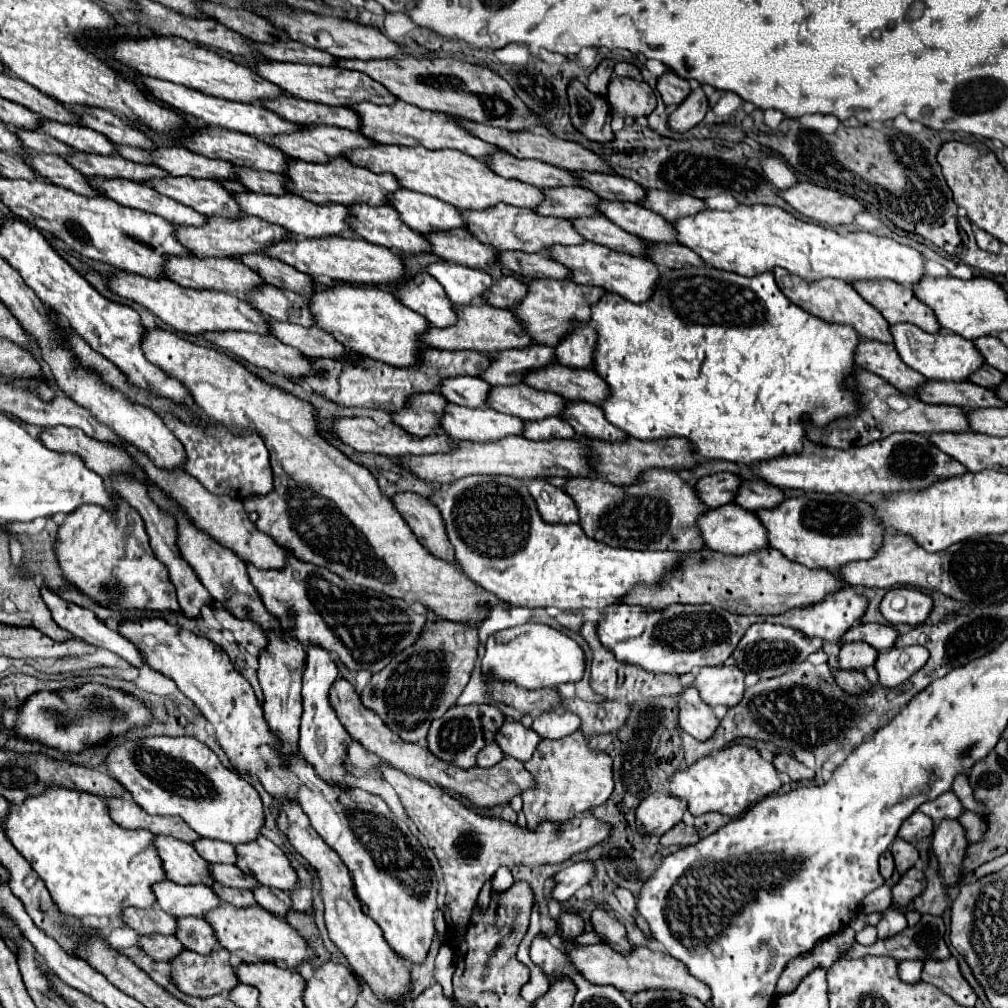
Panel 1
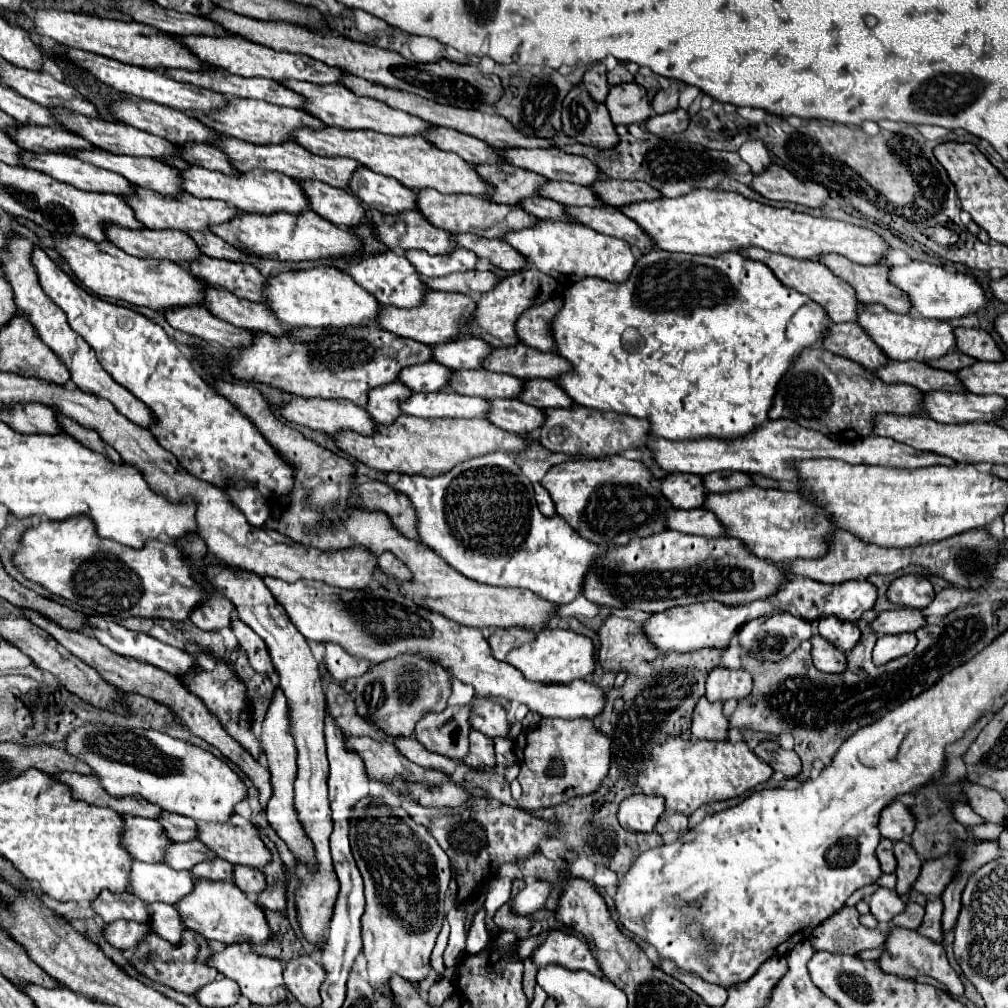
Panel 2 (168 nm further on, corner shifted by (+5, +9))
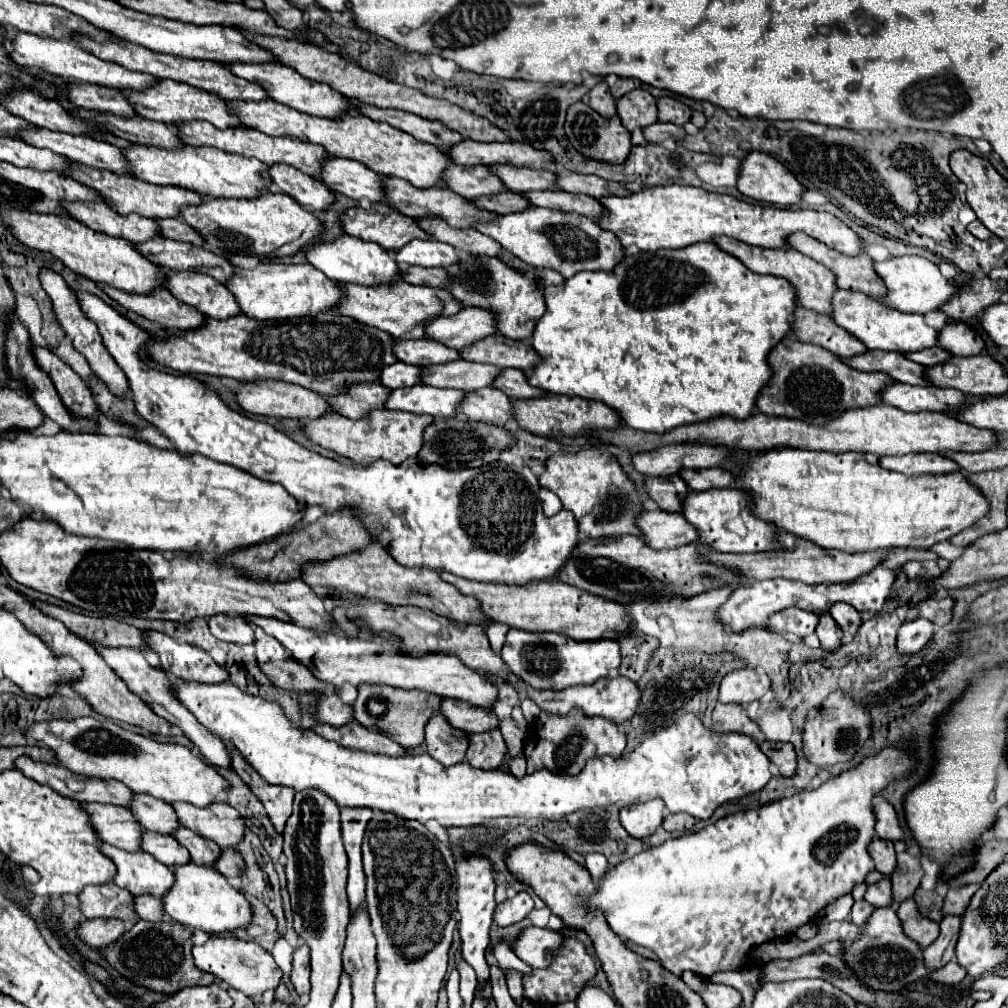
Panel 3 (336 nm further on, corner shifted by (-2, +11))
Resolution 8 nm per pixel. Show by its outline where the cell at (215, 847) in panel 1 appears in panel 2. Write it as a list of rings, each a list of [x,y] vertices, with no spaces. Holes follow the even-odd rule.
[[[160,811],[158,823],[162,825],[166,837],[170,841],[190,841],[198,837],[196,831],[196,823],[190,817],[178,815],[178,813],[168,813],[168,811]]]

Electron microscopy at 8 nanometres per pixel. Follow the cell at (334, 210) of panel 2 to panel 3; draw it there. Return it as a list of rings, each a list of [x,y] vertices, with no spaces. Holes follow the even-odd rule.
[[[273,165],[271,167],[271,179],[275,179],[275,185],[279,191],[293,197],[301,207],[309,211],[327,211],[335,203],[335,193],[325,185],[319,183],[317,177],[311,177],[291,165]]]

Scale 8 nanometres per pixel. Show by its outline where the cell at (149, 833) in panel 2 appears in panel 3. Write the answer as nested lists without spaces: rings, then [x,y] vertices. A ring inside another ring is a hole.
[[[85,803],[87,813],[91,813],[93,827],[103,843],[125,851],[139,851],[143,843],[143,825],[135,821],[135,815],[129,807],[119,805],[101,805],[101,803]]]

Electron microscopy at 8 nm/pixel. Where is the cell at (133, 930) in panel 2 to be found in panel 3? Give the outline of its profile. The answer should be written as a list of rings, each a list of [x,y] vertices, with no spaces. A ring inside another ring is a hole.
[[[85,919],[79,927],[79,937],[91,947],[107,947],[125,933],[121,919]]]

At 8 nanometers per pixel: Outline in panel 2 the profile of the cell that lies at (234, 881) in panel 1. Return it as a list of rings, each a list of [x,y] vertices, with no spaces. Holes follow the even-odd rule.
[[[196,841],[186,843],[170,843],[168,851],[164,851],[164,863],[176,871],[192,869],[196,863],[216,857],[210,849],[204,849],[204,845]]]

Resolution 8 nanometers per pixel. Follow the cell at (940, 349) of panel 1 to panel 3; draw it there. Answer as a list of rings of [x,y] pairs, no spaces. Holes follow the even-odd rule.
[[[837,289],[833,297],[833,319],[837,325],[845,327],[851,335],[855,335],[869,349],[879,349],[879,351],[913,353],[913,351],[921,351],[925,347],[937,345],[937,337],[939,337],[939,331],[929,327],[923,315],[911,315],[911,313],[897,311],[869,295],[855,293],[855,291]]]

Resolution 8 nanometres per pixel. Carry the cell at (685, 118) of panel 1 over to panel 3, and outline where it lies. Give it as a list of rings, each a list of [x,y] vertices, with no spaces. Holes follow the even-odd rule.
[[[657,121],[657,123],[653,123],[651,127],[645,127],[645,129],[643,129],[643,135],[645,135],[645,139],[651,141],[651,143],[661,143],[661,141],[665,141],[665,139],[675,139],[675,141],[679,141],[679,139],[683,139],[687,133],[685,133],[685,129],[679,127],[679,125]]]

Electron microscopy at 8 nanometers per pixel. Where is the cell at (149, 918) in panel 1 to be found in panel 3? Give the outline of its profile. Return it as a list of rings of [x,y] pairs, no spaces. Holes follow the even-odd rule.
[[[115,883],[85,887],[79,893],[81,911],[87,919],[97,917],[115,917],[115,919],[129,919],[139,921],[135,913],[135,895],[127,893],[127,889],[117,887]]]

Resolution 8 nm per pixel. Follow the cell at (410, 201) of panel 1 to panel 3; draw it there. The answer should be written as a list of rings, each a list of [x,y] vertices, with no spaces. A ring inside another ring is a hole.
[[[329,157],[323,163],[323,173],[319,175],[319,179],[327,181],[327,187],[331,187],[335,193],[347,195],[351,199],[359,201],[367,197],[371,203],[385,201],[383,177],[367,169],[359,161]]]

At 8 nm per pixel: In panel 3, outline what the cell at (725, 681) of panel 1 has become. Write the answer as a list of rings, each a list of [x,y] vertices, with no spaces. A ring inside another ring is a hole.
[[[749,667],[747,669],[737,669],[737,671],[731,671],[731,673],[727,673],[723,677],[721,687],[719,687],[719,701],[739,703],[739,705],[751,703],[751,701],[761,699],[769,691],[769,687],[771,687],[771,681],[769,681],[769,677],[765,673],[757,673],[755,669],[749,669]]]

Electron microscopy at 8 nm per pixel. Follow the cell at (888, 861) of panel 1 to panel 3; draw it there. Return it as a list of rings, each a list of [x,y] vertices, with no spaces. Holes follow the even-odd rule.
[[[875,837],[871,841],[869,855],[873,857],[877,871],[881,871],[885,875],[891,875],[891,871],[895,871],[895,867],[897,867],[897,855],[895,855],[895,849],[893,849],[893,841]]]

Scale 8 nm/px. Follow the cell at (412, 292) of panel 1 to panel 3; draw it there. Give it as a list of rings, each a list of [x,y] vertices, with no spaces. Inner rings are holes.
[[[343,235],[333,243],[315,243],[313,247],[307,249],[307,261],[311,261],[311,265],[315,265],[327,277],[339,283],[377,287],[377,285],[391,285],[401,279],[401,269],[389,251],[385,251],[377,243],[369,243],[351,235]]]

